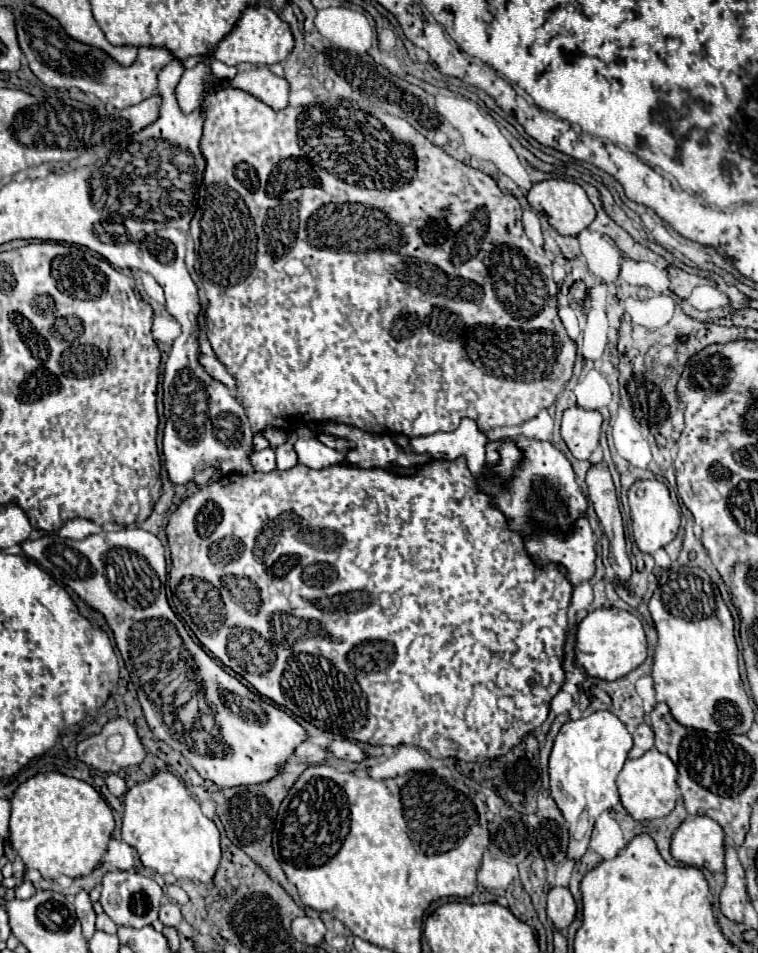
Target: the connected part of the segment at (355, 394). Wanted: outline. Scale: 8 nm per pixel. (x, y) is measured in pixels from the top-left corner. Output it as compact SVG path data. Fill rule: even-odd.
M227 84L211 86L211 90L203 98L203 106L205 106L205 132L203 132L201 148L203 148L203 156L207 156L207 168L205 168L205 178L203 178L203 190L199 196L199 216L201 216L199 282L203 284L203 290L205 290L207 300L209 300L207 312L205 312L205 328L207 328L207 338L213 346L217 360L229 370L229 374L237 382L235 398L245 408L253 432L263 432L265 428L279 428L279 430L287 432L287 430L295 430L299 426L313 424L313 422L337 422L337 424L347 424L347 426L359 428L359 430L369 432L369 434L393 434L393 436L403 434L403 436L415 438L415 436L427 436L433 432L453 432L459 426L461 418L475 420L477 428L481 432L487 432L491 428L519 426L519 424L535 418L543 408L549 408L555 402L557 394L561 392L561 388L565 388L567 380L571 378L577 346L567 336L563 322L557 314L557 298L555 298L557 296L557 284L553 282L553 276L551 276L551 260L547 260L543 248L533 246L533 242L527 238L523 224L521 224L521 206L513 194L503 192L491 176L455 160L445 150L431 144L409 122L395 118L395 116L373 112L367 108L343 106L337 102L325 102L325 104L317 104L317 106L309 106L309 108L287 106L285 110L275 112L273 108L263 104L261 100L255 100L251 94L229 88Z

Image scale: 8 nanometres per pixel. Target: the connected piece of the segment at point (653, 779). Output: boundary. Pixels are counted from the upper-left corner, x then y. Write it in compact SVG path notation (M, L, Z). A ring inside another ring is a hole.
M657 748L647 750L637 760L627 760L623 770L617 776L617 788L621 796L621 804L625 810L637 820L651 820L651 818L663 818L667 816L677 802L679 786L677 786L677 766L671 762L667 754L661 754Z

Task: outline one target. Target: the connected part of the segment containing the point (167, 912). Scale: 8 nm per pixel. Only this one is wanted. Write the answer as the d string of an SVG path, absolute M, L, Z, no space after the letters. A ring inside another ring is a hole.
M165 902L165 904L161 906L161 910L159 910L159 920L163 922L163 926L173 926L173 928L177 928L179 922L183 920L183 918L181 918L181 910L179 910L179 904L175 904L175 902Z

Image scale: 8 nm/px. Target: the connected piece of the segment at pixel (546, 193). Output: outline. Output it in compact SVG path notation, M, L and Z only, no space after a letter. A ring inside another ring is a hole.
M553 178L553 180L543 180L533 184L533 188L527 194L529 204L547 216L549 224L561 234L561 236L577 236L581 230L585 230L593 220L595 220L595 208L589 202L585 190L577 182Z

